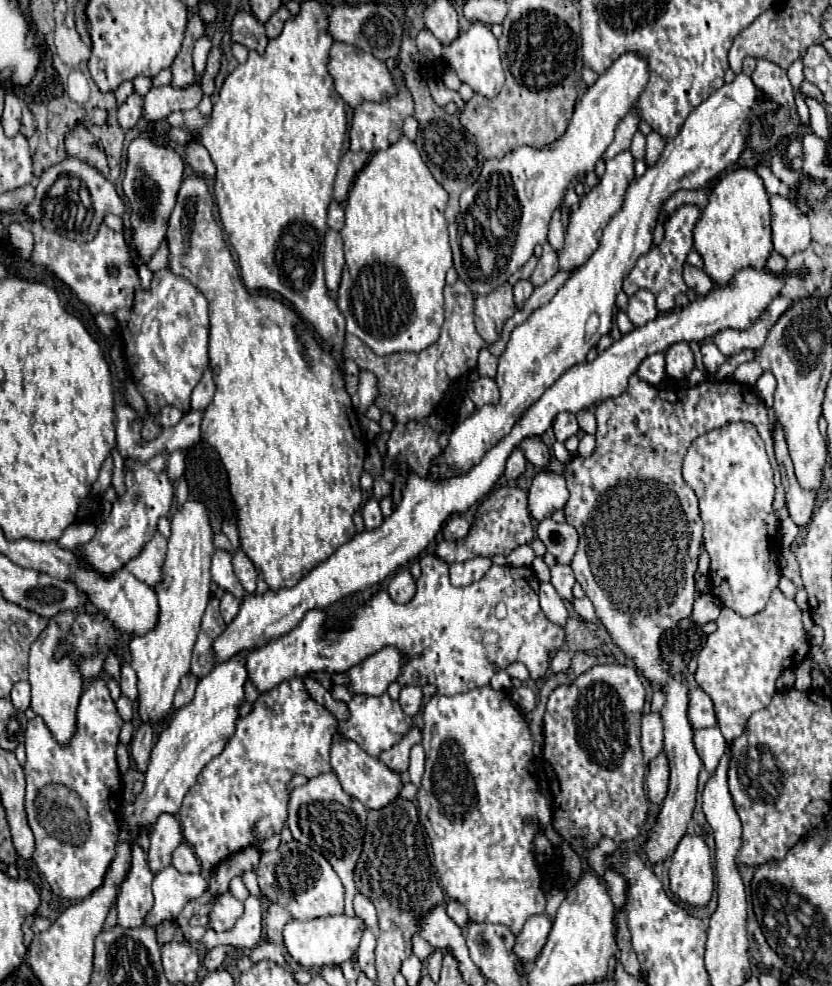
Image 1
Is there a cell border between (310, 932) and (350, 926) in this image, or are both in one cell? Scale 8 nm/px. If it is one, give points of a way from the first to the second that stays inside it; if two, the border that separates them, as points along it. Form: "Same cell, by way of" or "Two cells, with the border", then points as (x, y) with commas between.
Same cell, by way of (336, 944)

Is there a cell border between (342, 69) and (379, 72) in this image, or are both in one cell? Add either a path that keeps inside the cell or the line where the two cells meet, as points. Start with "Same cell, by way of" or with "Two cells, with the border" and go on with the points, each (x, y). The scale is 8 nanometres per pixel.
Same cell, by way of (346, 66), (363, 67)

